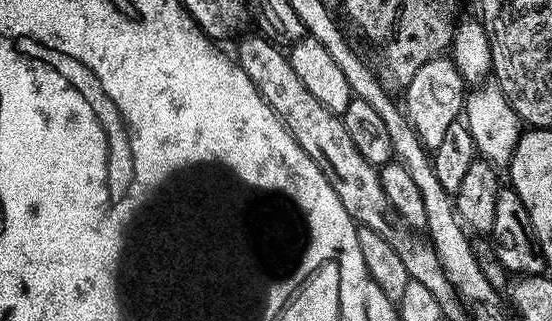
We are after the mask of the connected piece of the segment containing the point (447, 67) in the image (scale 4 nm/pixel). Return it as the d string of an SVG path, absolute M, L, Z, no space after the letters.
M435 58L424 62L424 66L416 70L412 82L404 86L404 92L406 92L406 104L404 100L406 119L414 128L423 147L427 150L438 148L445 132L448 131L448 126L455 124L463 115L468 95L468 85L458 73L453 59Z

